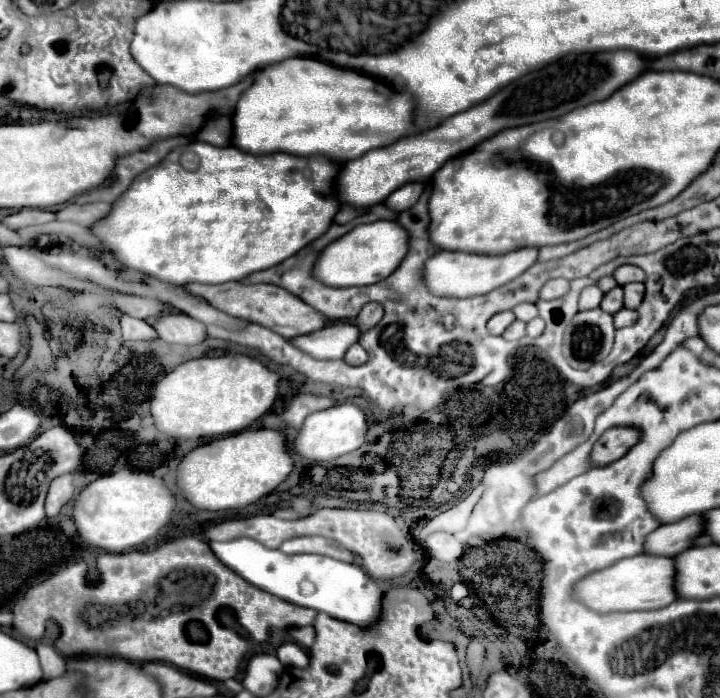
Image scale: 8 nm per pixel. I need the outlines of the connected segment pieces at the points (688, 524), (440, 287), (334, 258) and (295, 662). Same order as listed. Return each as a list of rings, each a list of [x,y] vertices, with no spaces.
[[[688,516],[676,524],[662,524],[644,540],[644,554],[676,556],[692,546],[692,540],[702,534],[700,516]]]
[[[520,248],[516,252],[508,252],[504,256],[476,256],[466,252],[436,252],[424,262],[422,278],[430,294],[448,296],[448,298],[472,298],[480,294],[488,294],[494,288],[514,280],[524,270],[528,270],[538,256],[538,248]]]
[[[378,220],[372,224],[360,224],[352,228],[348,234],[328,244],[320,252],[312,268],[312,276],[316,276],[316,280],[320,280],[322,284],[328,284],[334,288],[376,284],[394,272],[394,268],[400,264],[406,252],[408,252],[408,236],[398,222]]]
[[[294,642],[282,644],[278,648],[276,656],[284,666],[296,666],[296,668],[306,668],[308,666],[308,652]]]

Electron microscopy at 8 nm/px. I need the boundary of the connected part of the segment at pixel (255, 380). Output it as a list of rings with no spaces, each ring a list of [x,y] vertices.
[[[248,356],[188,360],[158,380],[150,400],[150,414],[162,434],[178,440],[234,434],[254,424],[272,408],[278,380],[276,372],[270,372],[260,360]]]

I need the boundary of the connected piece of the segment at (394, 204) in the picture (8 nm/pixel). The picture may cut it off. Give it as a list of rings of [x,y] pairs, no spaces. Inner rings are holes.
[[[420,182],[404,184],[396,192],[392,192],[392,196],[388,196],[388,200],[384,200],[384,206],[390,208],[390,210],[394,210],[394,212],[408,210],[420,198],[422,190],[424,190],[424,184],[420,184]]]

